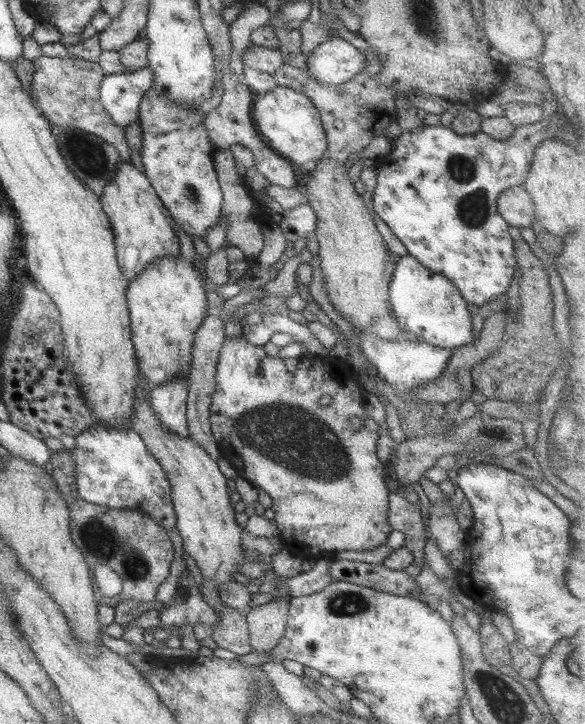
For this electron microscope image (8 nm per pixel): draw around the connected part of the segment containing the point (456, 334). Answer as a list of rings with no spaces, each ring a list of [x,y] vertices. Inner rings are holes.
[[[409,255],[399,258],[393,272],[389,303],[402,331],[412,332],[418,340],[438,348],[457,349],[473,342],[474,324],[466,307],[468,302],[448,278],[432,272]]]

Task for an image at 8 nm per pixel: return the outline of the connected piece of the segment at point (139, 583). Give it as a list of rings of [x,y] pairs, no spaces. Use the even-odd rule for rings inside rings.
[[[63,449],[51,451],[49,458],[55,480],[54,486],[58,488],[69,508],[69,527],[73,543],[82,551],[85,561],[92,570],[95,566],[105,564],[123,580],[123,589],[118,598],[98,600],[99,604],[115,608],[124,600],[152,602],[160,584],[170,576],[170,564],[174,560],[174,546],[167,530],[142,511],[112,508],[82,499],[76,488],[73,454]]]

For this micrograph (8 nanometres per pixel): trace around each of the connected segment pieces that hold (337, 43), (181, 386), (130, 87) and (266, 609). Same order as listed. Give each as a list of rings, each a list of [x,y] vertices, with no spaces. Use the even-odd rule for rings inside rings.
[[[336,34],[317,45],[306,62],[309,73],[326,84],[348,82],[365,64],[363,53]]]
[[[184,373],[151,389],[150,404],[158,420],[170,432],[190,437],[187,429],[187,396],[189,384]]]
[[[144,67],[133,73],[104,75],[99,88],[100,102],[112,120],[123,129],[138,122],[138,107],[144,93],[153,86],[153,72]]]
[[[291,595],[273,598],[266,604],[250,609],[247,615],[249,643],[254,651],[271,651],[284,636]]]

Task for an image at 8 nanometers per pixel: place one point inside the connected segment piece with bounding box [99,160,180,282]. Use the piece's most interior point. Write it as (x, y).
(144, 231)

